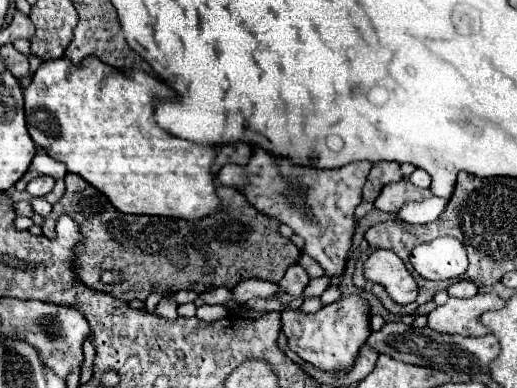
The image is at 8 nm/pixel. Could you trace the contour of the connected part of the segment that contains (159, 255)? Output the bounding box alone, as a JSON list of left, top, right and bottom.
[43,174,301,302]

